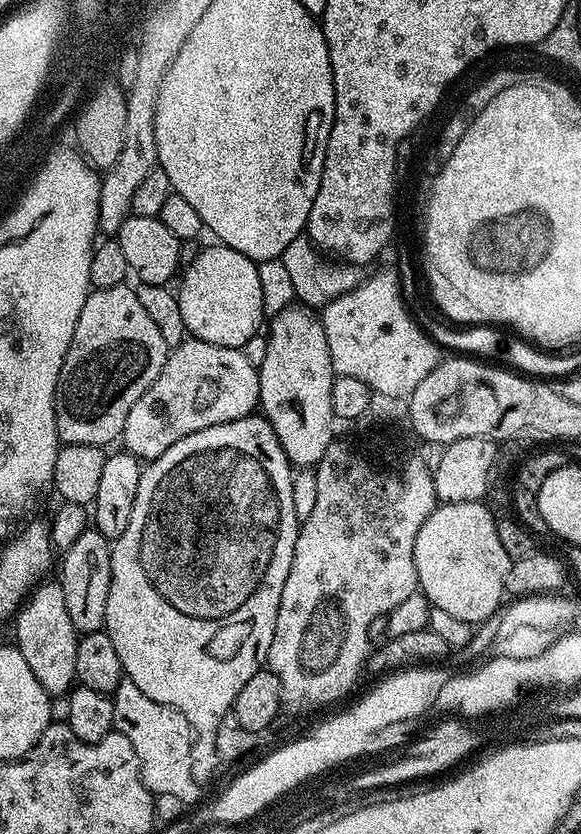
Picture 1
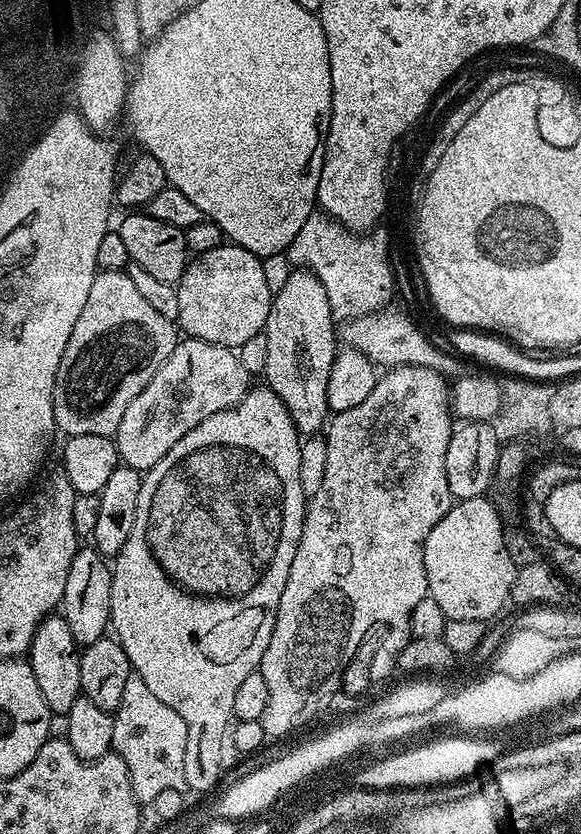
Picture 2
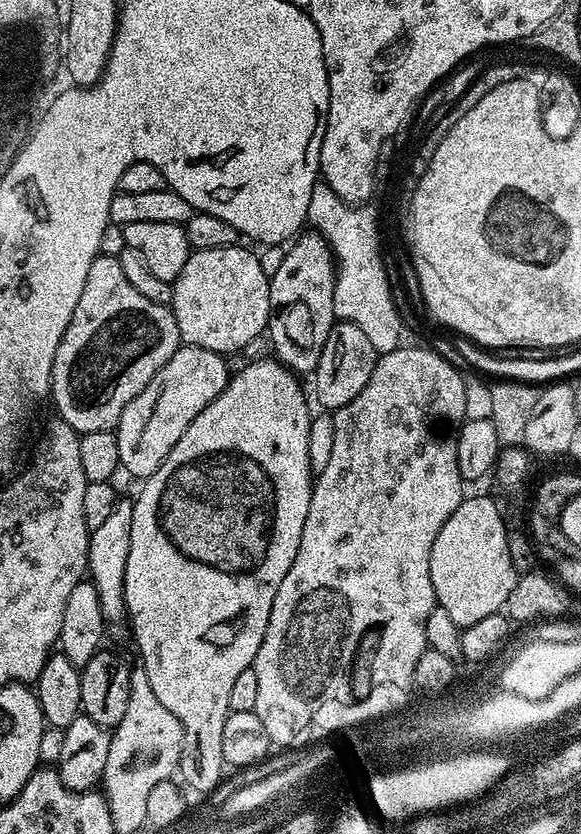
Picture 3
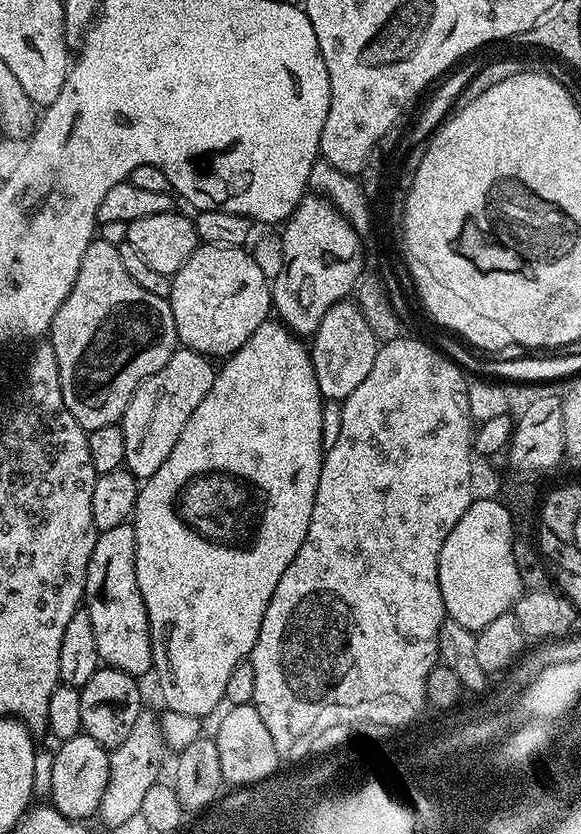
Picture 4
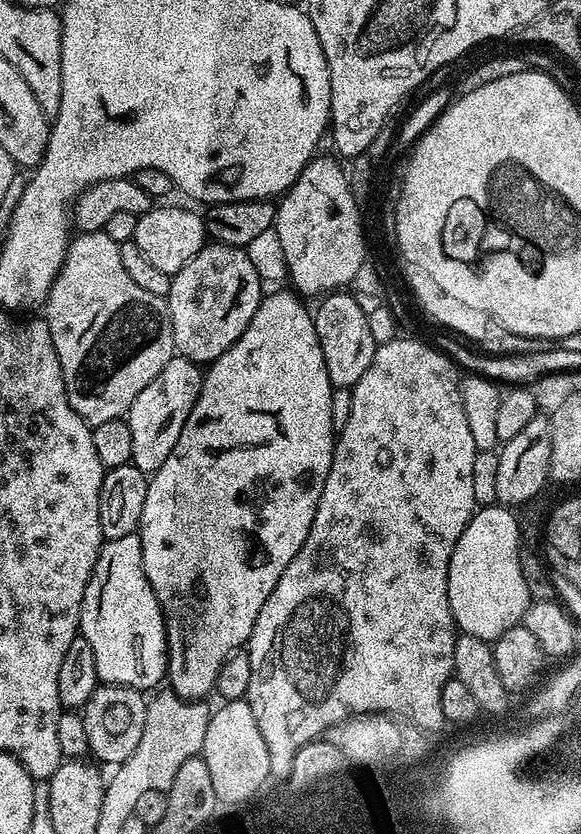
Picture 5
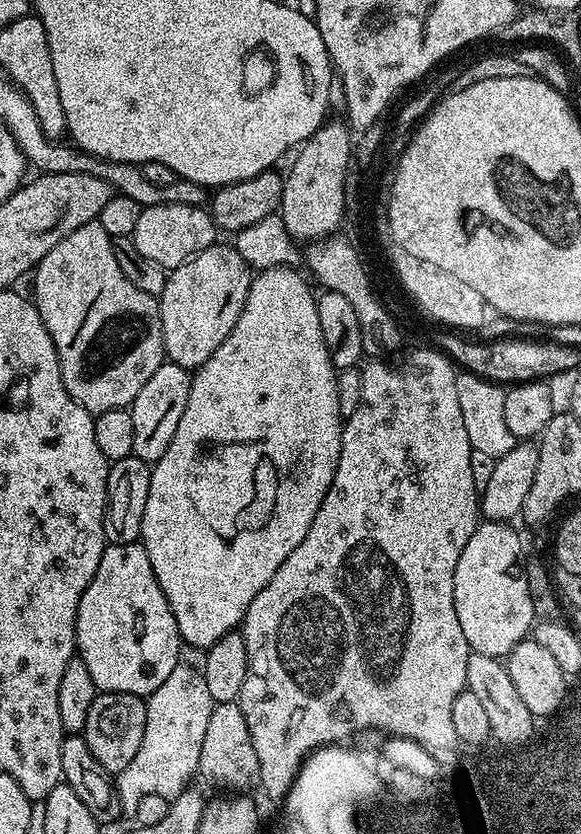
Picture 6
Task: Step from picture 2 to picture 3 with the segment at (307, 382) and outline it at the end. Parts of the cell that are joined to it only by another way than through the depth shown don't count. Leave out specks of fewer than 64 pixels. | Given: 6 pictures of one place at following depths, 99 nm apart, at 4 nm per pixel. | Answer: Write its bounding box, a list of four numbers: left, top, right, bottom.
[266,230,337,374]

